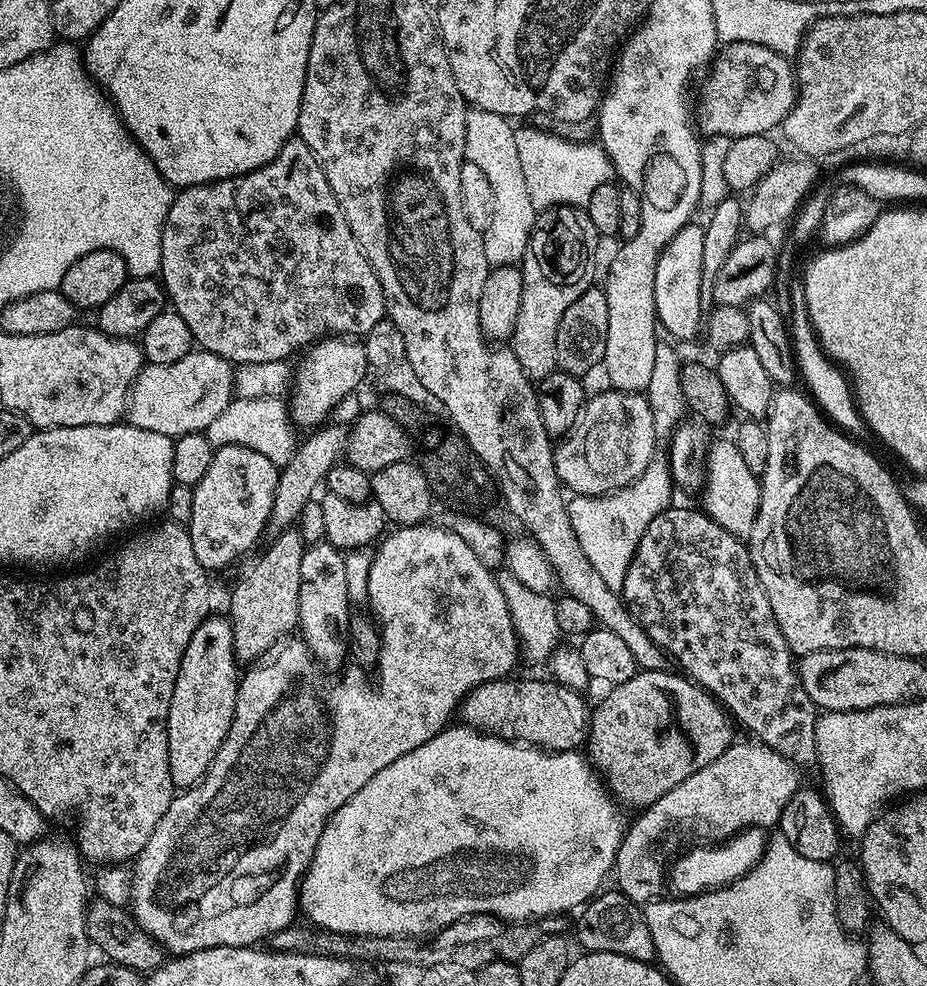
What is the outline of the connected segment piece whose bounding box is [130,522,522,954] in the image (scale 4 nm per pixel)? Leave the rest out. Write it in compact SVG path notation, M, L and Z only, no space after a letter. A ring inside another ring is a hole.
M429 522L406 524L392 531L396 532L389 531L379 541L375 549L377 552L371 557L372 565L369 568L368 600L370 605L372 604L370 612L378 620L380 616L379 623L382 625L380 662L375 673L376 688L364 677L367 676L365 669L359 666L345 667L339 673L341 676L337 680L331 680L328 677L331 675L317 663L307 644L303 642L285 643L271 659L264 662L269 664L261 663L259 666L249 667L252 669L248 673L246 671L243 673L240 689L236 691L236 713L232 725L218 754L214 754L214 762L210 770L200 779L199 784L173 795L166 814L162 814L162 822L154 826L154 834L150 834L150 842L146 842L146 846L136 857L134 861L136 869L133 867L130 872L132 919L140 929L152 936L169 953L183 954L218 946L247 948L259 945L278 930L289 927L298 916L298 893L301 881L288 880L288 876L248 876L248 872L236 872L236 864L248 864L248 860L252 860L252 864L284 864L288 856L292 856L292 860L304 860L308 852L314 851L318 846L318 838L322 838L322 830L328 819L342 806L346 806L346 802L350 802L350 798L354 798L354 794L358 794L358 790L362 790L362 786L366 786L366 782L370 782L370 778L374 778L378 770L390 766L390 762L402 758L402 754L410 754L410 750L418 750L418 746L430 742L430 738L443 732L449 727L451 720L448 719L457 715L464 697L469 692L491 680L505 679L511 673L508 671L515 666L516 659L518 661L521 659L520 640L516 636L510 607L499 588L497 573L491 567L484 565L458 534ZM188 824L196 824L196 828L200 828L200 856L208 856L208 852L212 852L212 856L220 860L220 872L216 872L216 876L224 876L224 880L188 880Z

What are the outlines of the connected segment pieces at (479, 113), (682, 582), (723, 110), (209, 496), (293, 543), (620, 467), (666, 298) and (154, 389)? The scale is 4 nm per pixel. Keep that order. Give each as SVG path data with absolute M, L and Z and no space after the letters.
M469 107L466 114L466 150L467 163L482 169L482 174L490 181L490 190L494 193L494 214L490 214L490 226L482 229L484 253L489 265L519 265L524 258L527 244L530 242L532 228L535 226L538 211L530 202L526 190L525 175L522 174L518 159L513 121L499 116L490 110Z
M669 506L650 522L646 532L642 534L633 560L629 564L629 569L626 570L622 595L625 606L634 614L634 618L638 620L642 630L646 630L646 634L650 634L652 641L671 657L675 663L677 660L684 667L681 668L683 675L699 684L705 692L711 692L731 714L731 717L739 727L741 724L746 731L753 732L756 735L753 737L759 743L775 748L777 752L781 752L794 765L805 766L804 764L815 765L817 763L816 721L818 719L818 709L816 703L810 698L810 694L806 694L806 690L802 686L802 678L796 669L797 661L794 659L794 653L789 648L782 630L778 630L774 610L770 610L770 598L766 598L766 590L758 578L758 570L754 566L752 555L748 552L748 545L741 537L730 534L730 530L718 526L718 522L714 522L709 518L707 512L703 510L695 512L692 508Z
M750 42L725 44L717 51L698 104L698 128L705 137L762 136L779 129L796 104L798 81L791 59Z
M246 446L215 449L209 470L192 489L194 514L186 525L190 542L194 542L194 554L198 554L198 562L202 562L204 568L215 570L234 563L239 556L246 555L259 542L260 535L265 535L268 520L272 516L279 477L277 464L270 462L270 458L258 454L258 450L250 450Z
M293 526L273 537L270 543L272 545L257 558L256 565L232 588L227 615L232 622L234 650L240 662L256 662L267 657L285 639L283 636L287 632L297 631L300 623L298 586L302 586L302 558L306 541L299 527Z
M607 391L585 399L579 420L566 436L559 437L552 454L561 485L577 496L604 496L630 486L658 452L654 414L647 395Z
M693 222L670 240L654 270L654 306L659 325L680 340L692 340L702 332L702 246L704 229Z
M193 350L178 362L147 363L141 369L129 395L126 418L133 428L177 438L184 434L205 431L222 414L234 395L234 366L213 352Z

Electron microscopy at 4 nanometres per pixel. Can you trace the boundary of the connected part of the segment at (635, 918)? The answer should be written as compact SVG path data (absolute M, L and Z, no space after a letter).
M618 890L608 891L601 891L595 898L589 900L579 913L581 916L574 920L574 932L576 928L576 940L581 944L581 949L584 952L622 954L645 962L655 961L654 938L650 938L650 926L646 926L641 905L626 898Z

